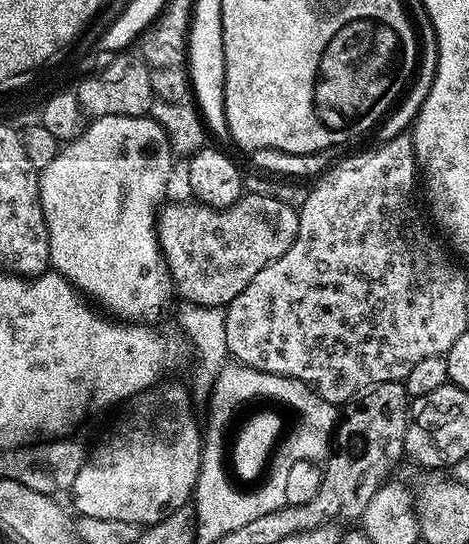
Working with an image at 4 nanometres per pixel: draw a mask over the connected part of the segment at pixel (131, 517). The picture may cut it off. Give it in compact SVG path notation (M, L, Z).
M160 382L139 397L136 413L121 426L105 444L91 449L85 459L78 478L74 478L70 489L72 504L81 516L90 518L116 518L118 522L130 522L151 526L163 520L169 512L183 508L193 499L196 479L200 473L200 450L202 428L196 425L196 416L189 389L183 384Z

